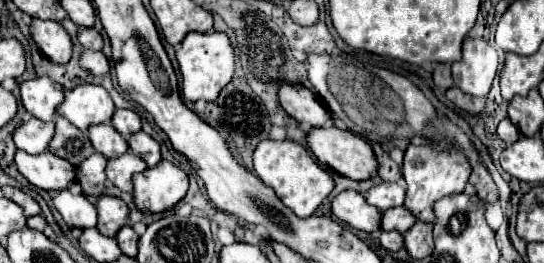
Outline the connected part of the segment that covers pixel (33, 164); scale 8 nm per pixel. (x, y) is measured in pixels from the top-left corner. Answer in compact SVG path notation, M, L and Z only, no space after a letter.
M18 151L16 167L34 187L44 191L68 189L76 181L74 167L66 159L60 159L50 151L42 155L30 155L30 153Z

